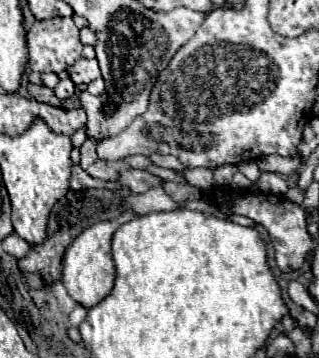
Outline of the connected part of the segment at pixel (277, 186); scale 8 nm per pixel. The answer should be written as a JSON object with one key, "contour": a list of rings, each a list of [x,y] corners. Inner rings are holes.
{"contour":[[[261,173],[259,189],[261,189],[263,193],[285,195],[285,193],[287,193],[287,183],[285,183],[277,173]]]}

